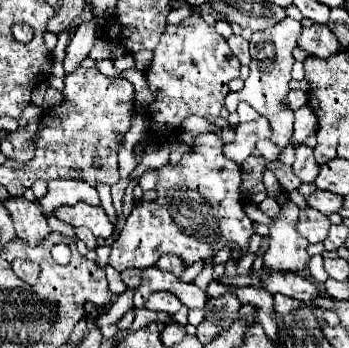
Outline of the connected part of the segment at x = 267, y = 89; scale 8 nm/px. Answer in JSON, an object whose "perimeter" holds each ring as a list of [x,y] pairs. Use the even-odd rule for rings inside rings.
{"perimeter":[[[284,18],[276,26],[252,34],[252,40],[250,40],[250,56],[252,56],[250,78],[244,82],[244,88],[240,92],[229,91],[226,95],[226,108],[228,108],[228,112],[236,112],[238,102],[244,100],[250,106],[254,106],[260,116],[266,116],[270,120],[270,128],[272,128],[270,142],[274,142],[280,148],[280,152],[292,140],[294,110],[286,104],[286,94],[290,92],[288,82],[292,80],[292,76],[290,76],[292,64],[294,64],[292,50],[296,48],[296,38],[298,38],[300,30],[302,30],[300,22],[296,22],[292,18]]]}

